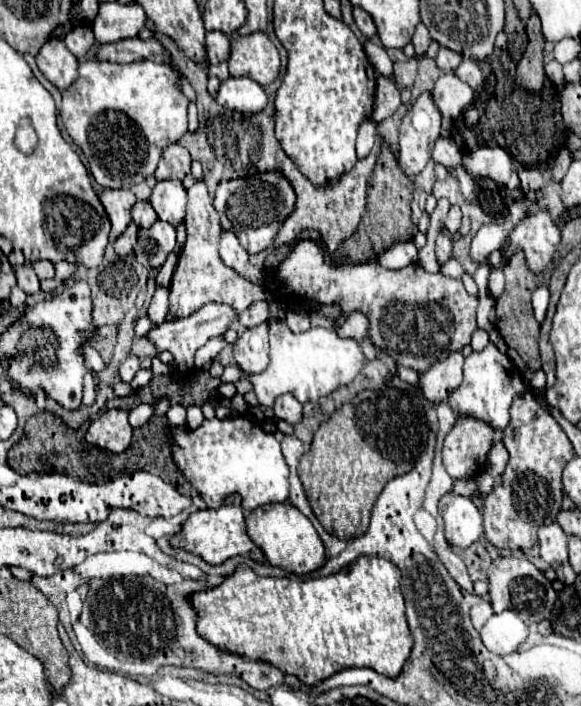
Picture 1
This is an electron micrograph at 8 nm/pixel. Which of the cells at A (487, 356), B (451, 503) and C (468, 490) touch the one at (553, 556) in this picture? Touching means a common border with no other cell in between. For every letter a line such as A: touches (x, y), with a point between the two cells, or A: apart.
A: apart
B: apart
C: apart

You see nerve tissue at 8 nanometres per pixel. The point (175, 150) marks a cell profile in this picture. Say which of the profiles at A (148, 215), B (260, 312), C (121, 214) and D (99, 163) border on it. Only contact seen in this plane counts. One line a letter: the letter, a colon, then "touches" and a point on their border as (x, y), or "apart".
A: apart
B: apart
C: apart
D: touches (160, 156)

